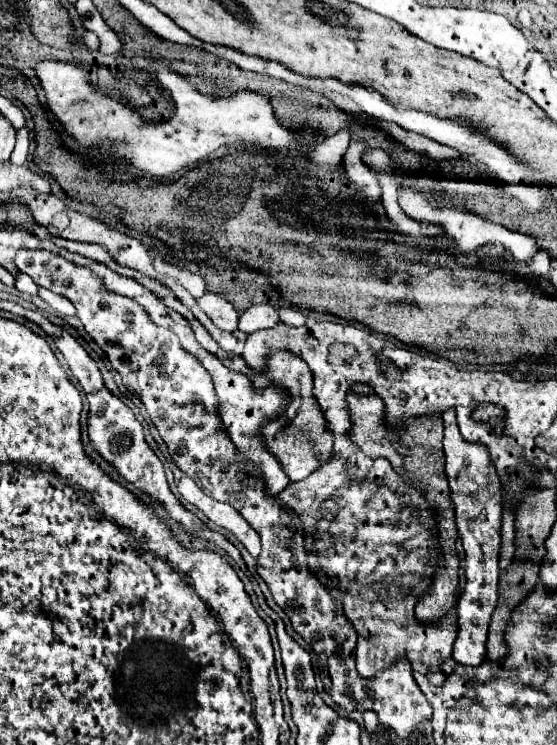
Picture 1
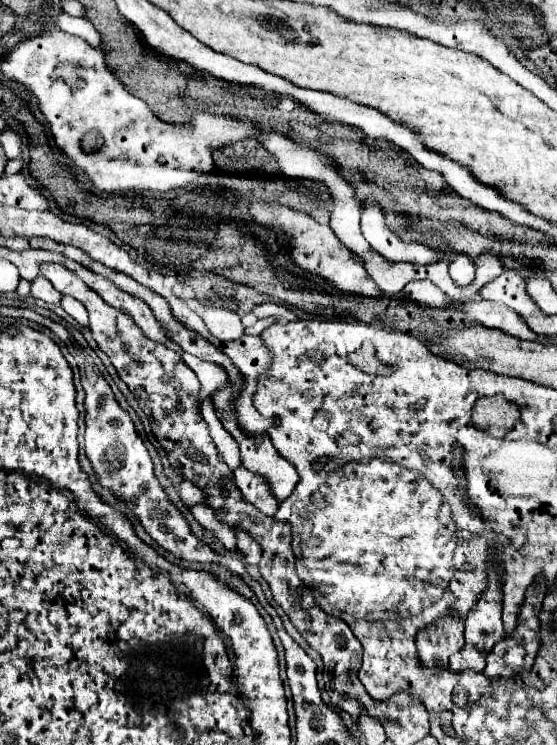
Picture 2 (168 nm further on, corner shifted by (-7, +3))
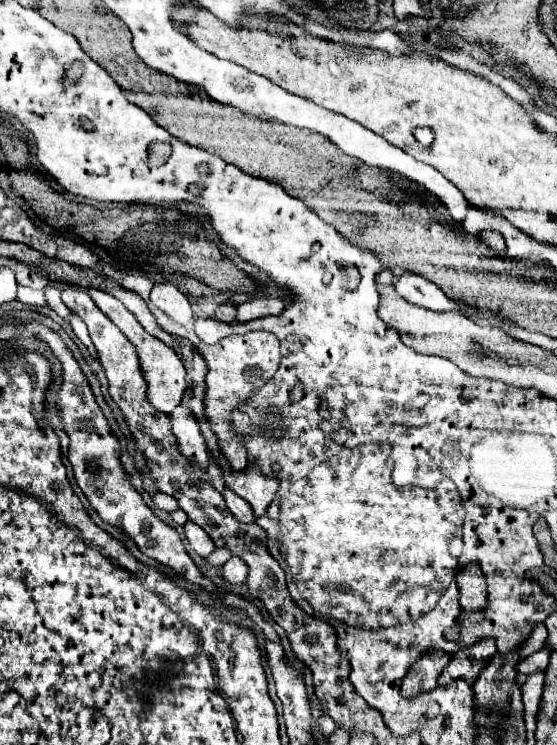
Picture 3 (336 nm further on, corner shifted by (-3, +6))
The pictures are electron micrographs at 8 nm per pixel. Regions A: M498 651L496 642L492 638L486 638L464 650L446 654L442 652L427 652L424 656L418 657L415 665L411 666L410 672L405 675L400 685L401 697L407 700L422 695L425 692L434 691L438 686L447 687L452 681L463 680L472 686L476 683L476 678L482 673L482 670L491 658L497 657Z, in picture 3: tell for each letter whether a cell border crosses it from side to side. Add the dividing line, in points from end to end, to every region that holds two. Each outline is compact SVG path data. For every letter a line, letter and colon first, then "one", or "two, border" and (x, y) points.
A: two, border (452, 654), (437, 677), (436, 683), (438, 685)

